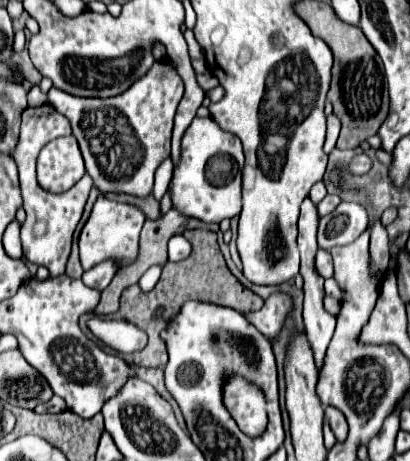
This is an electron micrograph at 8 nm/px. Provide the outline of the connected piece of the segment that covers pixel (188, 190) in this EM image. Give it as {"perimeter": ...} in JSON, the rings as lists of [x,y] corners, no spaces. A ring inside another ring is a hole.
{"perimeter":[[[195,118],[193,124],[187,128],[187,132],[181,138],[181,158],[173,170],[173,178],[169,184],[173,208],[183,216],[197,218],[201,222],[221,222],[223,218],[233,218],[235,214],[239,214],[241,212],[241,168],[243,168],[243,160],[245,160],[245,156],[243,156],[243,148],[239,144],[237,136],[223,132],[215,124],[215,120],[211,120],[211,118]],[[217,154],[229,156],[237,166],[237,174],[233,174],[221,186],[211,184],[205,176],[205,168],[207,168],[209,158],[213,158]]]}

